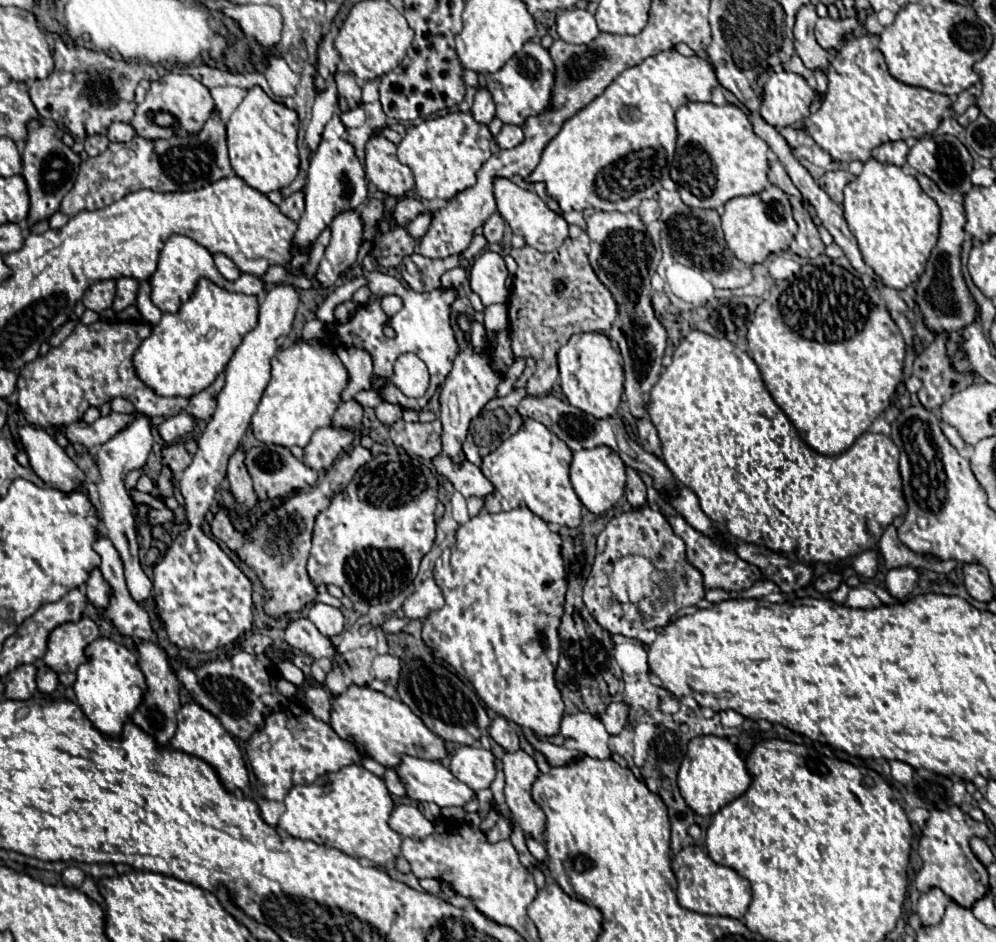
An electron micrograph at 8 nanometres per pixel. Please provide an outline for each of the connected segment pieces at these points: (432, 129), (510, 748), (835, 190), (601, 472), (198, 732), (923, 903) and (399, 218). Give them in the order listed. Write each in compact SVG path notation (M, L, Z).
M456 112L408 128L398 144L398 160L414 172L416 194L420 198L452 200L458 192L476 184L476 172L492 156L492 146L494 140L488 126L476 124L470 112Z
M498 716L496 720L492 720L488 732L490 732L490 736L494 738L494 742L498 742L506 752L518 752L518 750L520 750L518 734L516 734L514 726L512 726L506 718Z
M832 170L832 172L826 172L820 180L818 180L818 184L820 184L820 188L836 202L836 204L842 204L842 190L844 190L844 186L848 184L848 182L852 182L854 180L854 176L850 174L850 172L846 172L846 170Z
M610 448L580 450L580 452L574 452L574 460L570 464L570 480L580 502L592 514L600 516L622 498L626 488L626 466L620 460L620 456L616 456L616 452L612 452Z
M188 702L180 708L178 730L176 730L174 738L170 740L170 746L208 762L216 770L216 774L222 780L226 790L234 792L236 788L244 790L248 786L248 770L246 770L246 764L242 760L242 752L236 746L234 738L224 730L224 726L210 712L204 712L196 702Z
M932 888L930 892L922 894L918 900L918 906L916 906L916 914L920 916L922 926L940 924L948 904L950 904L950 898L940 888Z
M404 198L402 202L398 202L396 212L394 212L394 220L398 222L398 226L406 226L410 220L414 220L420 212L424 210L424 204L414 200L414 198Z

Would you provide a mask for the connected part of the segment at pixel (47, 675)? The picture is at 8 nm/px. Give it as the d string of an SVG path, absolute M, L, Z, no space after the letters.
M38 668L38 676L36 676L36 684L38 684L38 690L44 692L44 694L52 694L58 686L58 674L52 672L50 668Z

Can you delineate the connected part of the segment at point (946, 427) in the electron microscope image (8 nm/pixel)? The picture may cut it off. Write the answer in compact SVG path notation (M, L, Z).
M942 422L940 426L942 426L944 436L948 438L948 442L950 442L950 444L952 444L956 450L960 450L960 448L964 448L964 446L966 446L966 442L960 438L960 434L958 434L958 432L956 432L956 430L954 430L950 424L944 424L944 422Z

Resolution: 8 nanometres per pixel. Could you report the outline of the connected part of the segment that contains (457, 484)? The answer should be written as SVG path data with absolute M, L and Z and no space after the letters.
M440 454L434 460L434 466L444 478L448 478L454 484L454 488L464 498L470 498L470 496L482 496L484 498L484 496L494 494L494 490L496 490L494 484L482 474L482 470L470 462L462 462L458 468L452 464L452 460L448 460L448 456Z

